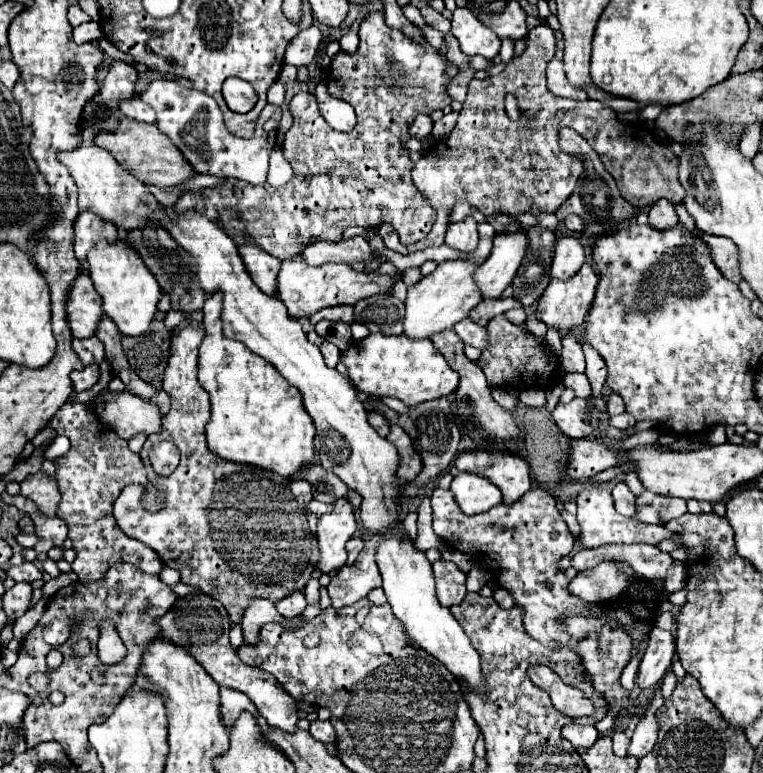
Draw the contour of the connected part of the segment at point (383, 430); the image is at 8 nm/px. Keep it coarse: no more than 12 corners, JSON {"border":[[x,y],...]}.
{"border":[[369,413],[369,425],[387,437],[389,423],[379,413]]}

